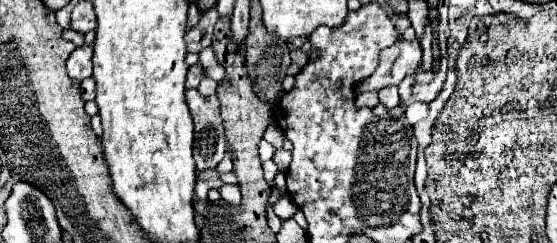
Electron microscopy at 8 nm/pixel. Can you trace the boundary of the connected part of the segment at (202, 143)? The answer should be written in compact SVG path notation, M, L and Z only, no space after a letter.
M189 88L185 98L195 122L195 144L193 144L195 166L197 170L215 168L227 150L219 100L217 96L209 98L201 96L197 88Z

